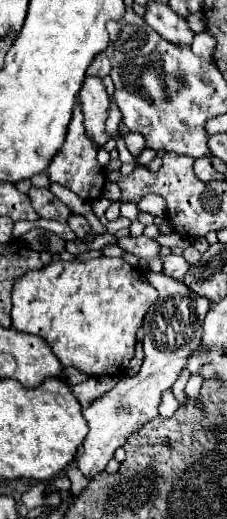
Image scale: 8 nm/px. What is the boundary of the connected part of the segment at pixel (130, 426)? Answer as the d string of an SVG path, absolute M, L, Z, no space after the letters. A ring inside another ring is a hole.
M149 270L145 276L157 288L159 298L149 308L143 320L143 366L137 376L121 378L115 388L93 400L91 406L83 410L83 416L89 422L89 434L83 442L83 454L79 456L77 466L89 480L105 470L115 450L123 446L131 434L139 432L147 422L159 416L157 408L161 404L163 392L175 384L179 372L185 368L187 356L199 346L199 340L203 336L203 318L209 304L207 298L193 294L183 282L173 280L161 272L157 274Z

